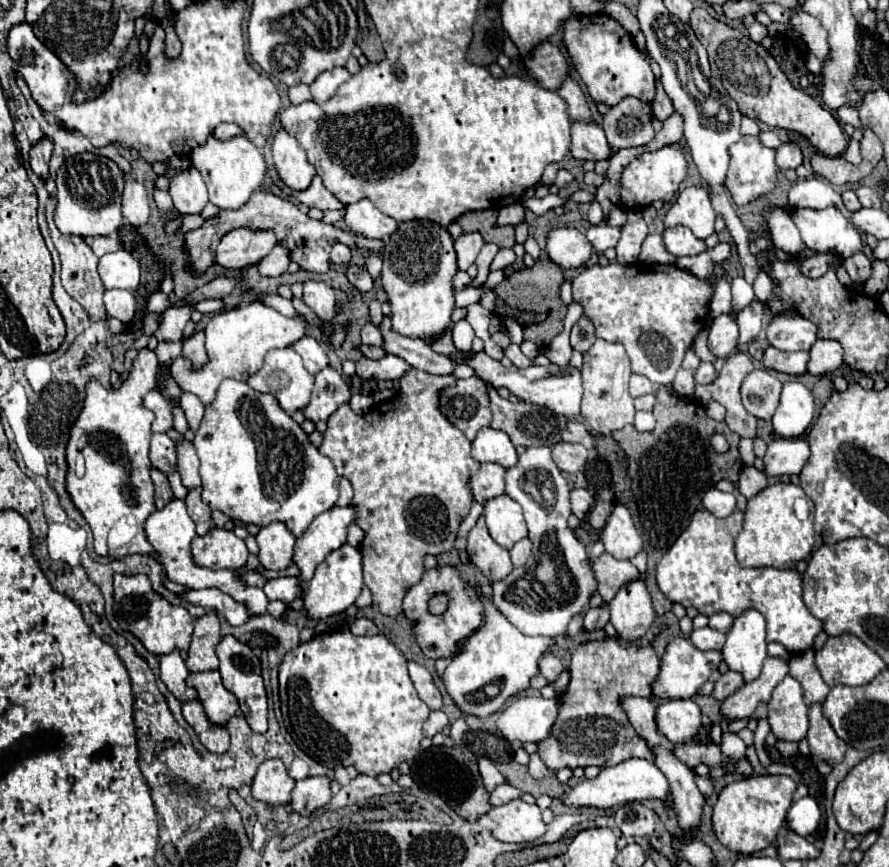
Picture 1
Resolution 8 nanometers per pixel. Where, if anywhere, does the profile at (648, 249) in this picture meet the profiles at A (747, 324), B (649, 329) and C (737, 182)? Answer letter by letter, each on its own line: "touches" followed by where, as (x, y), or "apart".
A: apart
B: touches (657, 264)
C: apart

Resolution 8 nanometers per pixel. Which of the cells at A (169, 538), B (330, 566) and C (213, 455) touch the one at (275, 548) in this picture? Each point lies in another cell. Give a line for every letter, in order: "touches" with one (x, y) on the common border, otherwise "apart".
A: apart
B: apart
C: touches (281, 523)

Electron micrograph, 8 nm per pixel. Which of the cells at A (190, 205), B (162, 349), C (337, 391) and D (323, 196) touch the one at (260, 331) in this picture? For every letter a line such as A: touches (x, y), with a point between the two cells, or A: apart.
A: apart
B: touches (173, 361)
C: apart
D: apart

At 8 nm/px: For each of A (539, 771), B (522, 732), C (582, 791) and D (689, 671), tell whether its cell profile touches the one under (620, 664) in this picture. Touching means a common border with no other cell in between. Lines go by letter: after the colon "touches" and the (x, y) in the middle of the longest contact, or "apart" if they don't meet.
A: touches (543, 762)
B: touches (553, 722)
C: touches (629, 759)
D: touches (655, 677)

